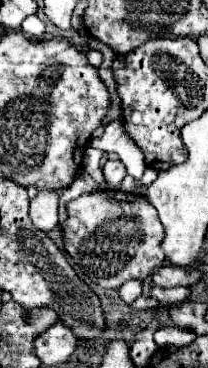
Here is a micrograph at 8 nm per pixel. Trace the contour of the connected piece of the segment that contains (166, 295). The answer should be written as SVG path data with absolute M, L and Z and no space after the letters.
M153 286L151 288L151 296L161 304L161 306L171 306L171 304L177 304L177 302L183 302L187 300L191 294L189 288L159 288L159 286Z

